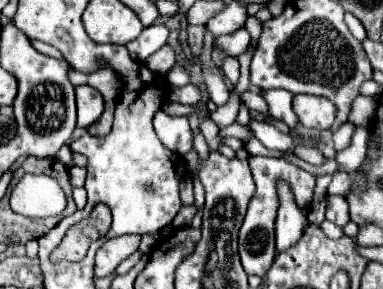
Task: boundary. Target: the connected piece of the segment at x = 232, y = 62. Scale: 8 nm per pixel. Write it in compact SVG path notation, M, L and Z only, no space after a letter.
M227 58L223 62L223 70L225 70L225 76L231 80L231 84L237 84L237 80L239 80L239 62L237 62L237 58Z

